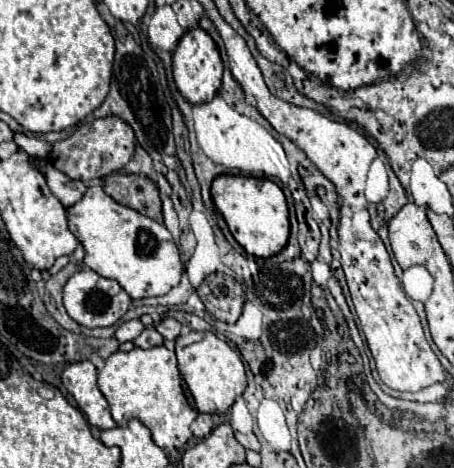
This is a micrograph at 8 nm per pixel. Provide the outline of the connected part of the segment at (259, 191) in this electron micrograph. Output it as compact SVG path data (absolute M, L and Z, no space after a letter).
M221 174L213 180L211 196L217 210L223 214L233 238L247 254L269 258L275 256L289 238L289 208L281 188L269 178Z

